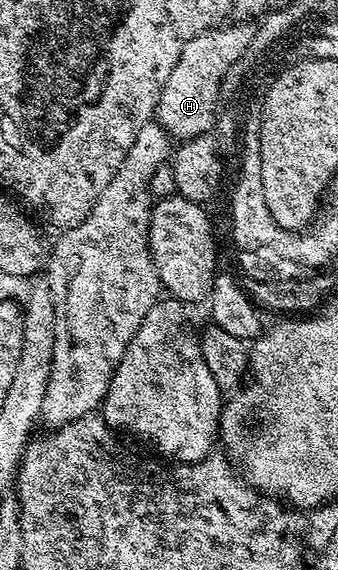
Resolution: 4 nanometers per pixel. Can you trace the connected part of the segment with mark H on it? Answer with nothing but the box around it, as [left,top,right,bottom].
[155,25,251,143]

